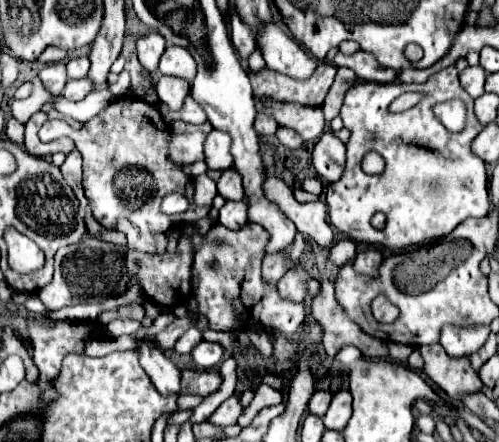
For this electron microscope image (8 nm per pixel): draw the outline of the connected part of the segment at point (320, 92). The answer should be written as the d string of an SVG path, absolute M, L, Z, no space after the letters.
M320 62L308 80L296 80L270 68L262 68L260 72L250 74L250 82L256 96L272 96L276 100L298 102L304 106L322 106L334 76L336 66L330 62Z

